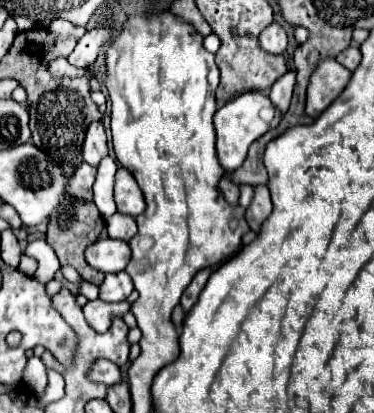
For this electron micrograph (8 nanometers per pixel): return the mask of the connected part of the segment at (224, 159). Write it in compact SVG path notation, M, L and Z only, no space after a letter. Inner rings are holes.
M247 91L239 97L235 97L233 101L225 103L213 117L215 123L215 131L217 131L217 157L221 167L231 173L235 169L239 169L239 165L245 161L249 145L259 139L265 131L277 127L277 123L281 121L281 113L273 107L273 103L269 101L269 97L261 91ZM263 109L267 109L267 113L273 109L273 117L263 115Z

